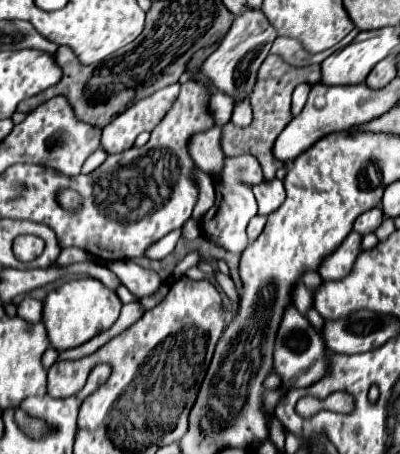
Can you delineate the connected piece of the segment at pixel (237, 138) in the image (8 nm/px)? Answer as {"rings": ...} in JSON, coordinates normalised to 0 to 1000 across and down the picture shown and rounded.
{"rings":[[[675,119],[650,154],[645,154],[645,181],[635,189],[635,207],[630,207],[630,273],[620,282],[590,282],[585,273],[565,273],[555,282],[555,326],[565,335],[565,344],[595,344],[595,339],[630,339],[645,348],[655,374],[660,374],[660,392],[680,396],[695,366],[710,366],[705,357],[695,357],[690,348],[675,348],[675,322],[685,317],[685,308],[695,304],[695,295],[720,278],[730,251],[725,251],[725,211],[735,203],[735,194],[755,181],[800,181],[800,154],[795,145],[765,145],[765,150],[735,150],[725,141],[715,141],[700,123]]]}

